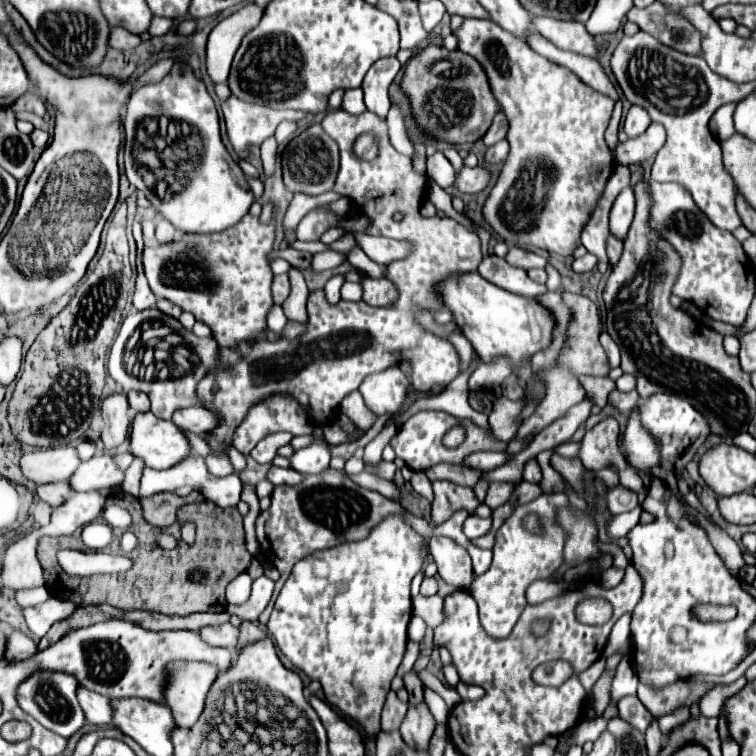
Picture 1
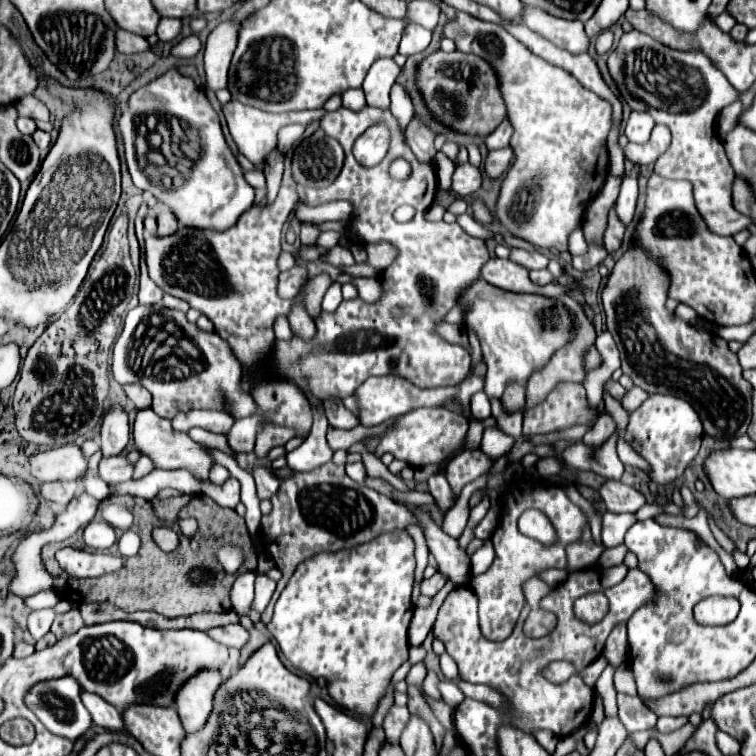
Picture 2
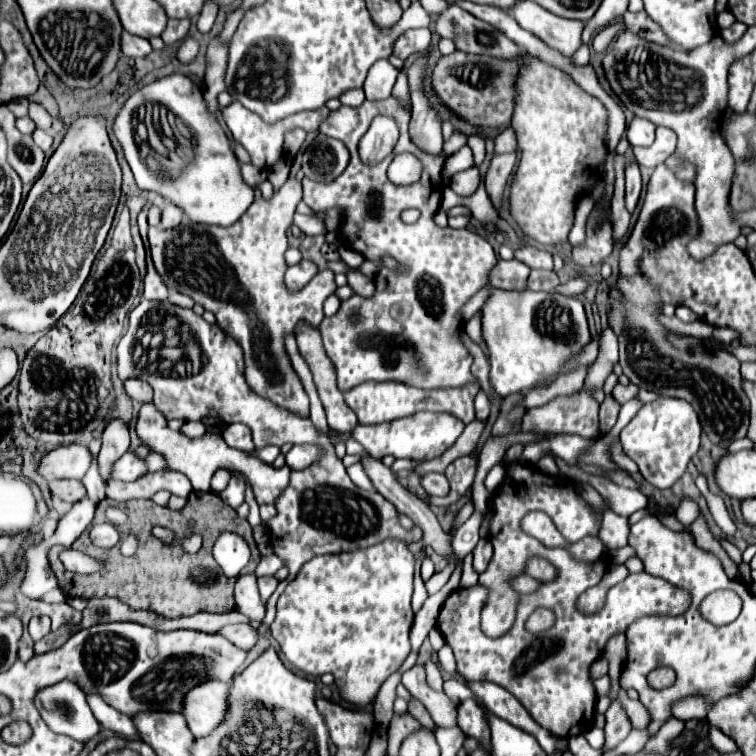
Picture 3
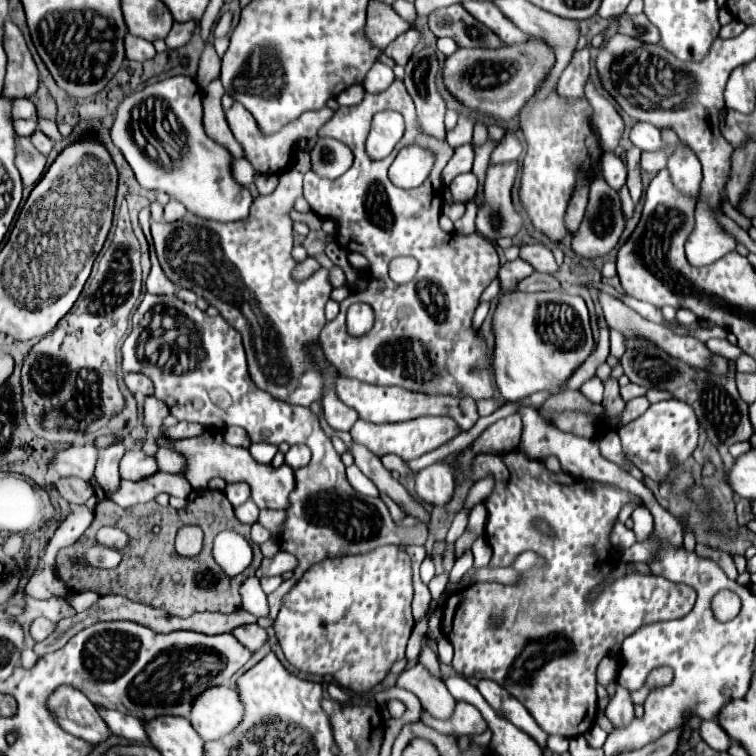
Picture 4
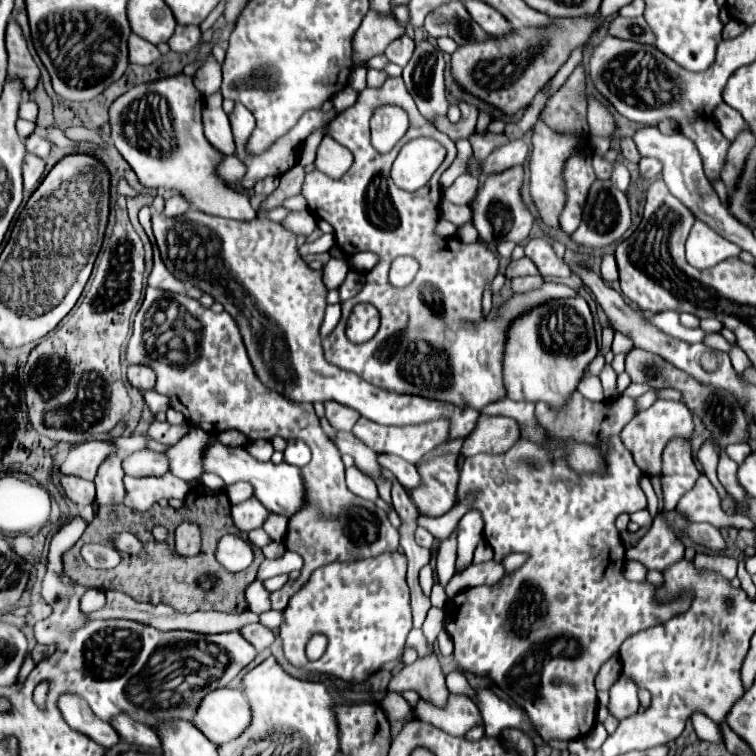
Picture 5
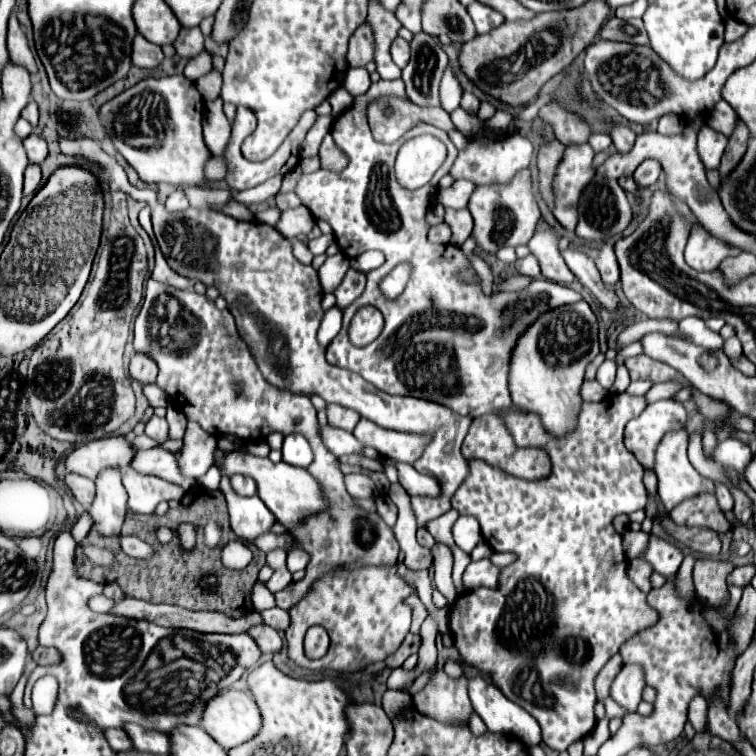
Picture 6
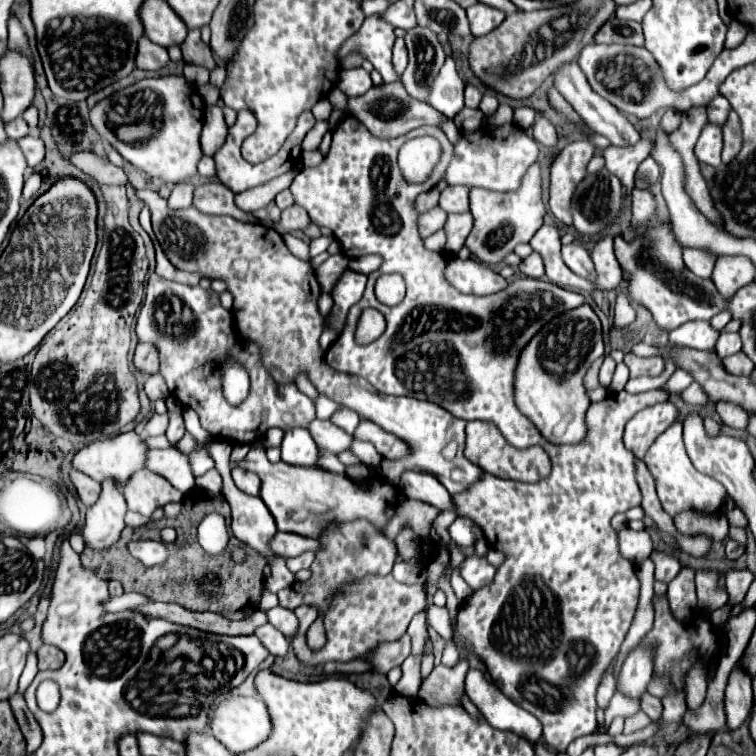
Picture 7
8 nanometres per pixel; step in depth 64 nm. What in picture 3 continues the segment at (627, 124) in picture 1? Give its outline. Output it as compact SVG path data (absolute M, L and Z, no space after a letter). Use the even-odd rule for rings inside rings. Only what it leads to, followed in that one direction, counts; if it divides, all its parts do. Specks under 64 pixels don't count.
M634 116L626 128L626 138L632 146L650 146L654 142L654 124L646 118Z

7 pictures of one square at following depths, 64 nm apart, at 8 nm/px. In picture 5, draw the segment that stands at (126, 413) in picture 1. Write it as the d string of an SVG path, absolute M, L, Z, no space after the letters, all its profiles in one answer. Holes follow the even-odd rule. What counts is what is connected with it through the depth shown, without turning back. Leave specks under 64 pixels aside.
M118 452L110 454L98 468L96 474L96 504L120 504L124 496L124 472L122 472L122 456Z

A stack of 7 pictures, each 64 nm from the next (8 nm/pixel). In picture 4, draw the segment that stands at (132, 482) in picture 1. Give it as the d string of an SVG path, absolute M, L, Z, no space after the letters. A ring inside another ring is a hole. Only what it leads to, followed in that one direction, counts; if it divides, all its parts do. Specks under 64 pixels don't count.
M159 448L155 454L155 459L160 471L184 472L184 470L182 470L182 468L184 468L184 460L182 460L178 454L170 452L168 448Z

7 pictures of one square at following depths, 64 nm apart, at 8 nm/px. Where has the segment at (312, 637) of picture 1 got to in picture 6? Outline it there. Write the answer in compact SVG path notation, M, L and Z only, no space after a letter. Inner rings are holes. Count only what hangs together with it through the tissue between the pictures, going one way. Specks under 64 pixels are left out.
M398 564L360 566L356 570L336 568L336 572L320 576L308 594L288 610L290 626L284 630L288 658L302 668L332 668L336 672L358 672L368 664L386 660L400 648L404 636L410 632L410 594L412 588L398 574ZM310 626L322 626L330 634L328 654L320 660L310 660L304 654L302 642Z

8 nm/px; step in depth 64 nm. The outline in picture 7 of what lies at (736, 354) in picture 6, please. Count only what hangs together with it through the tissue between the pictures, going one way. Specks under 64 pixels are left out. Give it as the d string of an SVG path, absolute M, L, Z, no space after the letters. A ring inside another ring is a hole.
M720 334L718 344L716 344L716 352L720 354L720 358L740 352L740 348L742 348L742 342L740 342L738 334Z

